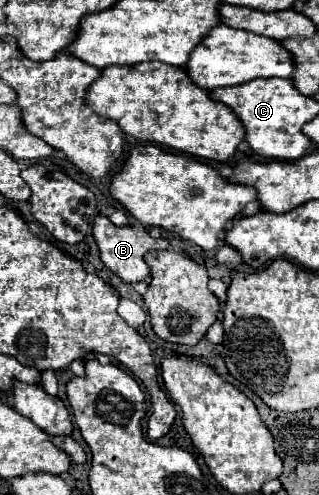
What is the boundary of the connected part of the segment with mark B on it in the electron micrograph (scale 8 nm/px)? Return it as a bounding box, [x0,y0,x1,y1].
[92,216,156,282]

